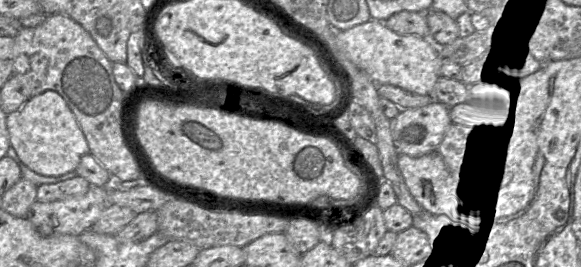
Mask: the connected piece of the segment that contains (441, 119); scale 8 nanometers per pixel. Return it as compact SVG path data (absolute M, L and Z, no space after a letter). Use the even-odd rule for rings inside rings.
M436 100L423 107L402 109L391 121L398 155L412 157L437 151L452 123L450 107Z

